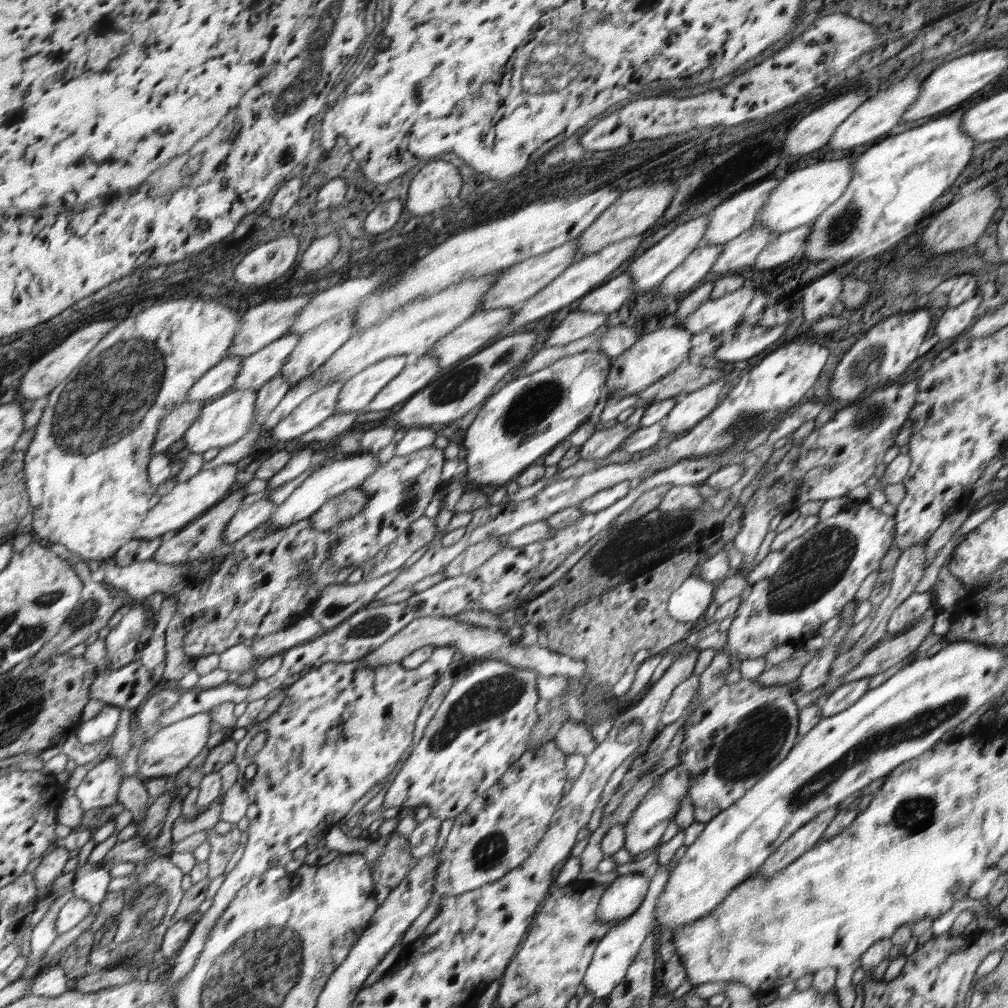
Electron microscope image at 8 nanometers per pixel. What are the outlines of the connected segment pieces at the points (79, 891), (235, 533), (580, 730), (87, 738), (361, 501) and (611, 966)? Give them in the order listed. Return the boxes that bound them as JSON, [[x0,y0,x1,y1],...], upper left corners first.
[[73,863,112,906],[223,497,275,544],[555,718,596,757],[77,705,123,745],[311,489,369,531],[585,864,669,999]]

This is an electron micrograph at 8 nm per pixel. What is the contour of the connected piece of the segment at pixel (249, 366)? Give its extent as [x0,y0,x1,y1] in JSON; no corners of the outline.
[232,335,302,391]

